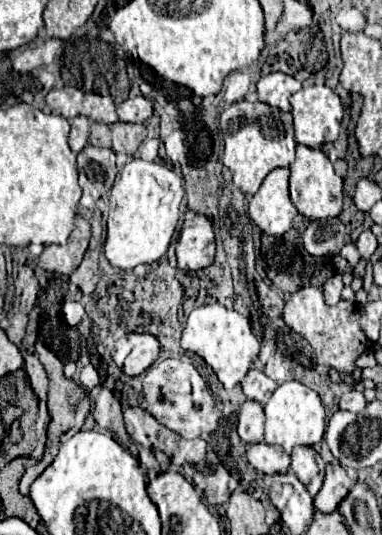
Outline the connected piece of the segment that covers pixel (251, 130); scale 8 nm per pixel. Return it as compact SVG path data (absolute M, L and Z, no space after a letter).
M237 101L221 113L221 131L225 137L223 163L233 175L233 183L245 193L255 195L261 181L275 167L289 167L295 161L295 137L291 125L285 127L281 111L261 101Z

